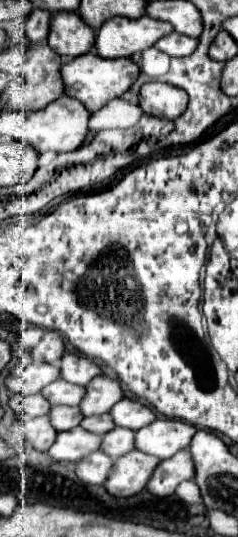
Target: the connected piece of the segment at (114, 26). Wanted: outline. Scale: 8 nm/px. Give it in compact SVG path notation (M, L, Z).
M149 16L137 20L111 18L99 30L95 38L95 52L101 58L123 58L151 48L159 38L173 32L173 26Z

